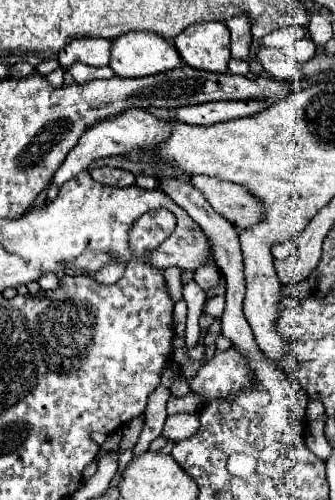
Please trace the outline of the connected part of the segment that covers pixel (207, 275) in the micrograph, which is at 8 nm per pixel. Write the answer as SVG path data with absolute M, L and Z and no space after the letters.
M204 264L202 268L198 268L198 270L194 272L194 282L196 282L202 290L216 286L218 280L220 280L220 270L218 270L214 264Z

